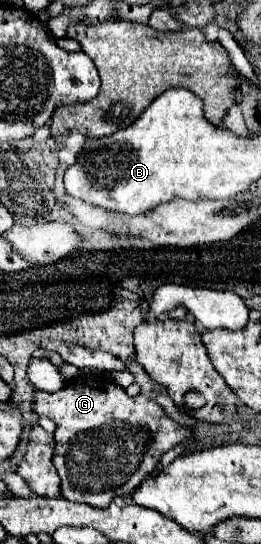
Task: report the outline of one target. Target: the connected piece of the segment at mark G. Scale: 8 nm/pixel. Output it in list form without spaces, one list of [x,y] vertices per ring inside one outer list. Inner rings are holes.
[[[78,377],[56,393],[36,393],[34,411],[56,423],[54,467],[62,479],[62,497],[78,503],[90,503],[92,507],[108,507],[108,503],[116,497],[130,497],[130,491],[134,491],[134,487],[138,487],[138,483],[156,469],[166,451],[194,435],[194,429],[168,417],[156,401],[144,397],[142,393],[128,397],[126,391],[108,377]]]

